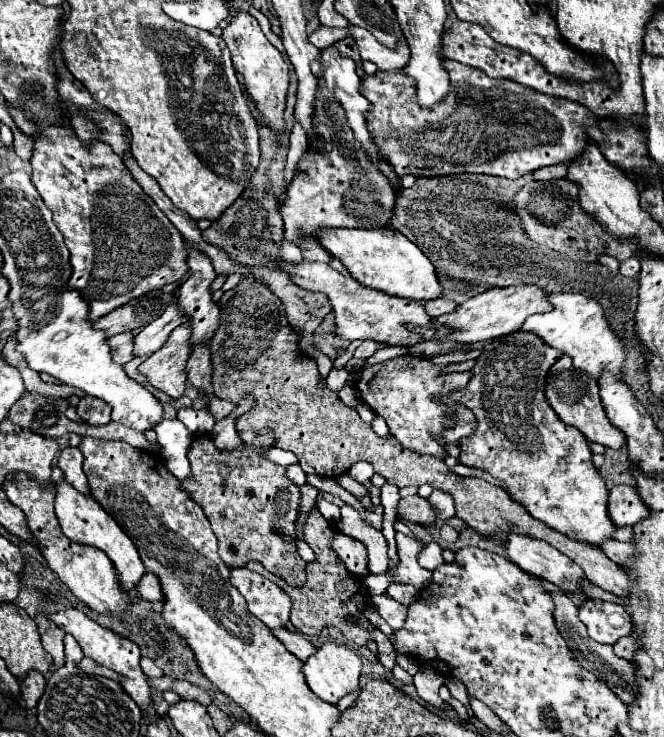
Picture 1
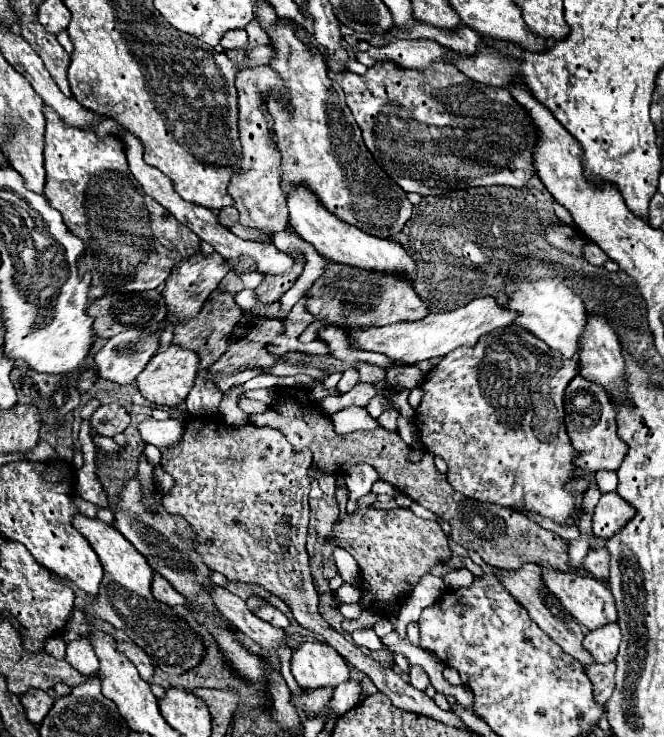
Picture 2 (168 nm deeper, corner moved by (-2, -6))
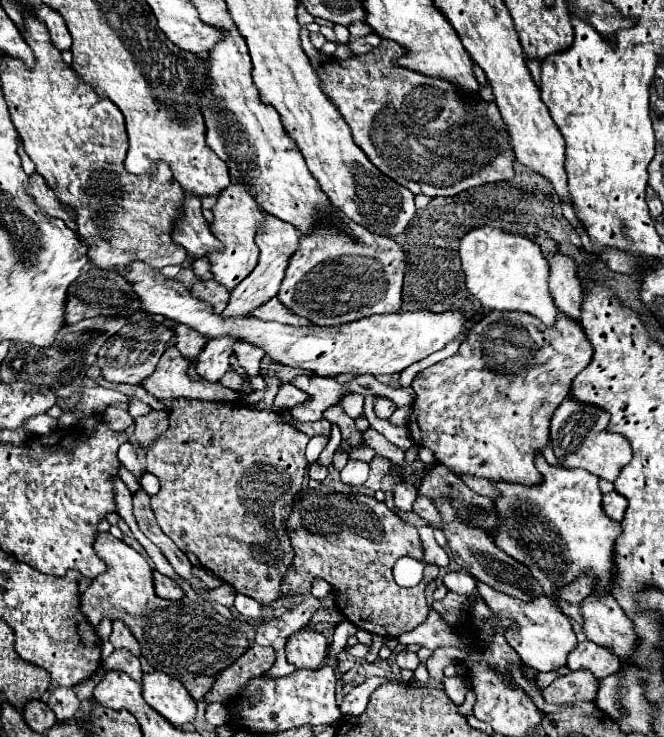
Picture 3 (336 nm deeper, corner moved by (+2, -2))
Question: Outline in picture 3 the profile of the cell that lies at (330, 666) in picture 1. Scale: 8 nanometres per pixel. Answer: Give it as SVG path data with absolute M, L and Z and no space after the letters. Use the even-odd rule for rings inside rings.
M301 628L287 638L285 654L289 664L295 664L297 668L317 670L327 656L327 640L313 628Z

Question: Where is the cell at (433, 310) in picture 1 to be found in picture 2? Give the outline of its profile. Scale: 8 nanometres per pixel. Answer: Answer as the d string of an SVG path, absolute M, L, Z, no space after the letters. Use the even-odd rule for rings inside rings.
M329 264L327 272L313 284L309 290L309 304L307 310L315 318L323 318L327 322L333 322L337 326L349 328L349 326L385 326L385 324L395 324L395 322L415 322L425 316L429 316L429 308L425 308L425 302L417 296L413 286L401 278L401 276L391 276L391 274L377 274L377 272L361 272L359 268L349 268L343 264Z

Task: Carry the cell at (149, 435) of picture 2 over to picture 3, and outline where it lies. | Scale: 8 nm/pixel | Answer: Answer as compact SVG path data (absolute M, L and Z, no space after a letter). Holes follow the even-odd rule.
M131 398L129 400L129 414L133 416L133 418L137 418L137 416L143 416L143 414L147 414L151 408L145 404L145 402L141 402L139 398Z

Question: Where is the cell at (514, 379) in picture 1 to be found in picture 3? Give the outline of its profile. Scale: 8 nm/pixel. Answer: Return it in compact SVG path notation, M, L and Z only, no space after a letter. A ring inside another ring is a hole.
M487 312L469 332L467 340L461 344L459 352L421 370L415 378L413 378L413 390L415 390L415 402L413 402L413 412L409 418L409 430L411 430L411 438L415 444L429 448L437 460L441 464L445 464L451 472L457 474L473 474L473 476L481 476L487 480L505 480L505 482L515 482L515 484L539 484L541 482L541 474L535 468L535 454L541 452L541 446L549 444L549 422L553 418L553 412L561 406L561 402L569 396L571 390L571 382L573 378L591 362L593 356L593 346L589 344L581 324L573 324L573 320L569 320L569 316L563 316L563 312L557 312L557 320L553 328L545 328L545 324L541 324L541 320L537 320L535 316L523 314L523 312Z

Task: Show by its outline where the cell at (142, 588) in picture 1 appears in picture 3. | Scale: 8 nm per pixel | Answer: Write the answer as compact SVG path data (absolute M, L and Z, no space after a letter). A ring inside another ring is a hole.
M157 570L153 572L153 578L155 578L155 592L157 592L157 596L167 598L167 600L181 600L185 596L185 592L181 590L177 580L167 578L167 576L159 574Z

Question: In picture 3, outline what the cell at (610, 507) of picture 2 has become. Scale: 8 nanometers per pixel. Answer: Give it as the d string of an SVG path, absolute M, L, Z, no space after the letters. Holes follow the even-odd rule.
M611 492L611 494L605 494L603 496L603 510L605 510L605 514L611 520L621 522L623 520L623 514L625 514L625 508L627 508L627 500L621 494Z

